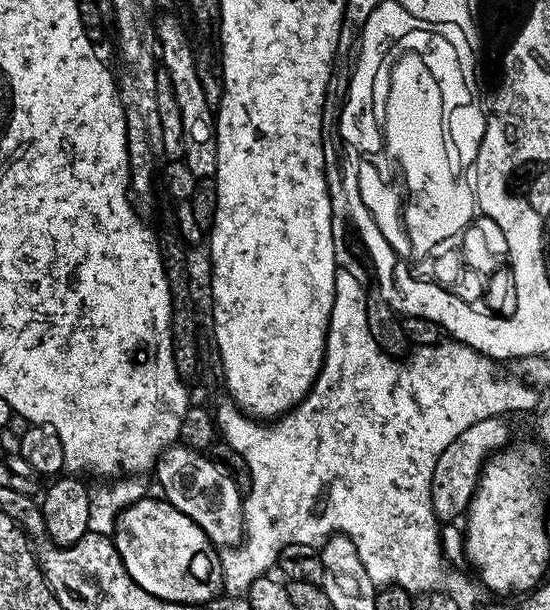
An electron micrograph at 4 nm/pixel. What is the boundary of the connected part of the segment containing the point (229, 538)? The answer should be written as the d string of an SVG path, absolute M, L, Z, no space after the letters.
M177 442L165 448L156 461L154 477L160 483L163 499L190 518L217 549L235 548L244 538L244 496L232 476L227 476L203 451Z

